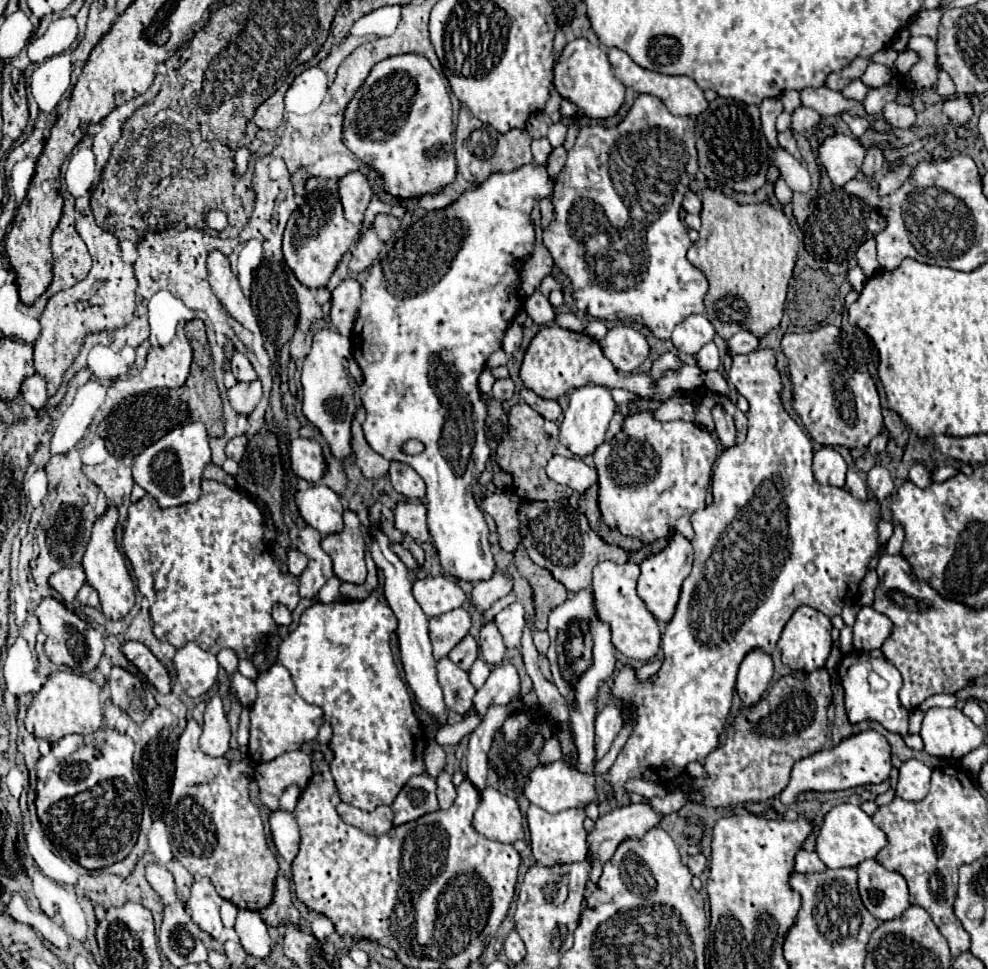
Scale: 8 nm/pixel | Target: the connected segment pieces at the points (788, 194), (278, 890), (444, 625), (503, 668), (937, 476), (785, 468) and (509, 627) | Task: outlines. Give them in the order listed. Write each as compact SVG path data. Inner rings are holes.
M778 177L778 179L776 179L774 193L776 193L776 197L778 197L778 201L780 201L782 205L784 205L784 203L788 203L788 201L792 201L792 191L790 191L790 187L786 185L784 177Z
M278 875L276 885L274 885L274 899L272 903L260 911L262 919L268 925L284 925L284 923L298 923L300 913L292 903L292 895L290 895L290 881L284 875Z
M464 607L452 609L444 615L430 619L430 641L434 647L434 659L444 659L470 631L470 613Z
M500 663L492 669L484 687L476 691L472 709L478 715L484 715L484 711L490 705L510 705L512 701L518 699L518 695L520 695L518 669L512 663Z
M946 465L946 467L936 469L936 471L934 471L934 475L932 475L932 479L934 479L936 483L944 483L944 481L948 481L948 479L956 477L956 475L958 475L958 469L956 469L956 467Z
M758 349L752 351L748 355L734 355L734 363L732 369L728 373L728 381L738 389L740 395L744 395L750 403L750 411L748 411L748 437L742 445L730 447L722 453L722 457L718 459L714 473L712 473L712 495L714 495L714 503L694 511L690 517L690 523L694 527L694 539L692 539L692 547L694 547L694 569L692 573L686 577L684 585L682 585L682 593L674 611L674 617L668 621L666 631L662 635L662 649L664 649L664 663L662 669L654 675L654 679L646 681L644 685L636 683L636 675L630 667L620 669L612 693L614 697L622 699L624 703L636 703L638 705L638 723L634 733L630 735L630 739L626 741L626 745L622 747L616 763L610 767L608 771L608 779L612 783L612 793L616 797L616 801L620 805L628 805L628 791L624 789L624 783L632 777L644 777L648 781L660 781L660 779L672 779L676 773L684 771L686 765L690 761L704 761L706 755L718 745L718 735L726 725L726 717L730 711L730 703L732 703L732 693L734 693L734 685L736 685L736 671L738 665L742 663L744 655L756 647L772 653L780 633L786 625L786 621L790 619L790 615L800 607L800 605L810 605L818 611L822 611L828 617L840 615L842 607L844 607L844 597L848 599L848 603L856 601L858 595L858 585L866 575L866 565L870 563L870 559L876 555L878 551L878 523L880 523L880 503L874 497L868 497L866 501L856 499L854 495L850 495L846 489L842 487L826 487L820 485L814 475L812 475L812 443L810 437L802 431L802 427L798 427L798 423L784 411L782 401L780 401L780 389L782 389L782 379L780 373L776 371L776 359L774 359L774 351L772 349Z
M512 603L506 609L502 609L496 615L496 625L504 637L506 647L518 647L520 645L520 635L524 627L524 609L520 603Z

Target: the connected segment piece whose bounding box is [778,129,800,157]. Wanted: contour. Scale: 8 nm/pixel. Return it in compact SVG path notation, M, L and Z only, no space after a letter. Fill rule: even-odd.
M788 129L788 131L784 131L784 133L778 133L778 143L780 143L790 155L800 157L800 155L798 155L798 147L796 147L796 139L794 139L794 135L792 135L792 129Z

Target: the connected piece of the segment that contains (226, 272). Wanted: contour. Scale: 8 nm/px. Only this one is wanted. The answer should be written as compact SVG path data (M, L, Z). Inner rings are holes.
M212 251L208 257L208 275L210 285L222 307L230 313L232 319L236 319L240 325L244 325L254 335L260 335L260 325L256 319L256 313L252 309L250 299L242 293L236 275L230 271L228 257L224 257L220 251Z

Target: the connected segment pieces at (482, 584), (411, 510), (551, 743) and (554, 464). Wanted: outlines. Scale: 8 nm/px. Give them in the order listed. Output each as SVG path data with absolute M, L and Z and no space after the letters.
M494 571L494 575L486 581L478 581L472 591L472 603L478 611L486 611L496 599L508 595L512 591L514 579L502 571Z
M422 501L398 503L394 515L396 515L396 527L404 535L410 535L416 543L430 541L430 533L426 525L426 507Z
M550 737L548 741L544 741L544 749L540 753L540 761L542 765L548 765L556 759L562 759L562 747L560 747L560 741L558 737Z
M554 455L548 465L546 473L550 479L554 479L560 485L568 485L570 489L584 493L592 483L598 481L598 475L592 467L588 467L582 459L566 459L560 455Z

